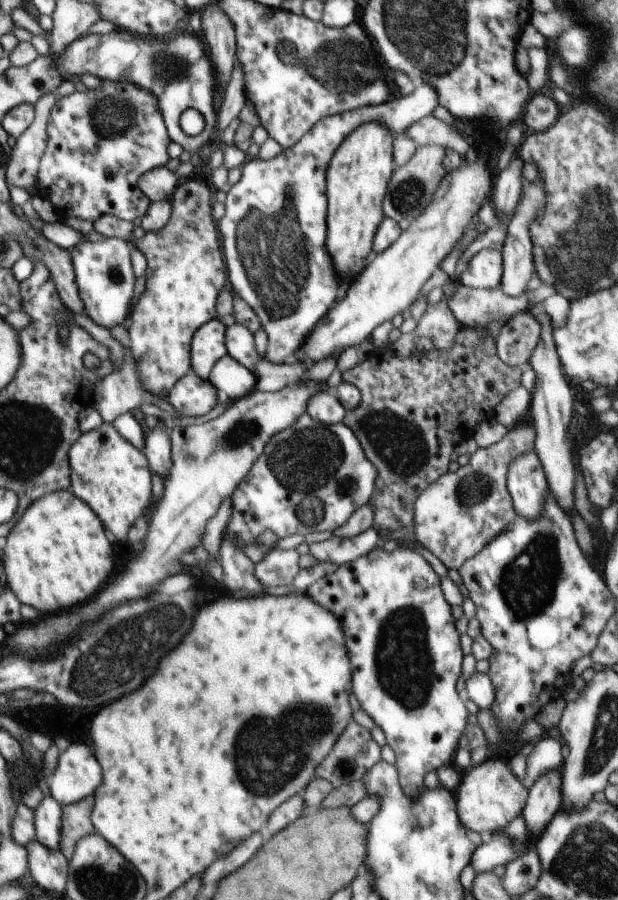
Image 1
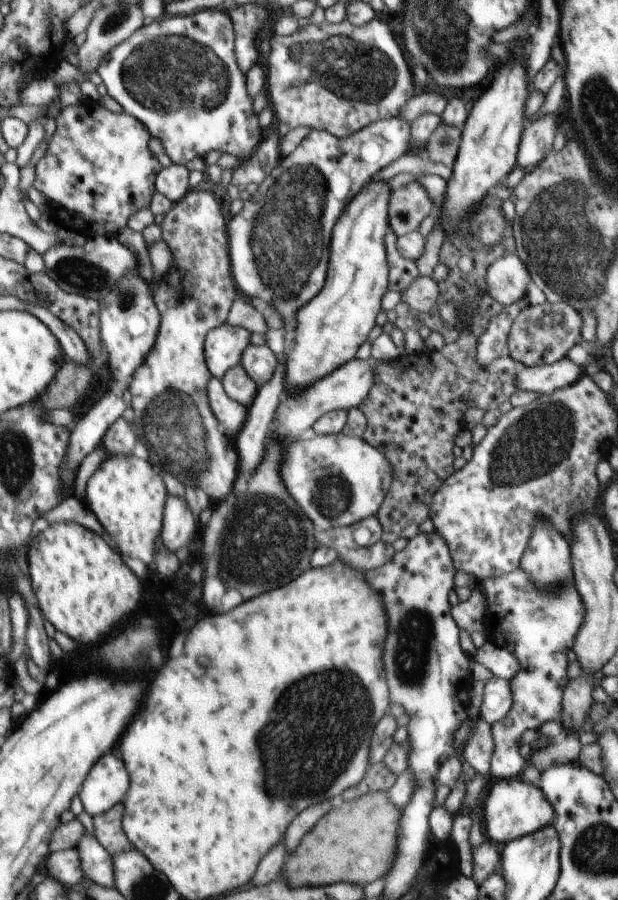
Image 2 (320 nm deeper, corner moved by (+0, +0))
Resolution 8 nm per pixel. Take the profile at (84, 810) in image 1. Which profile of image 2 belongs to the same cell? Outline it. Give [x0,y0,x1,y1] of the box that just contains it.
[93,802,134,855]

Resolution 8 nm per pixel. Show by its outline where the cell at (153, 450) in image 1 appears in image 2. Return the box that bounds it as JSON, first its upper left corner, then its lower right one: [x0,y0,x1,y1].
[160,495,196,554]

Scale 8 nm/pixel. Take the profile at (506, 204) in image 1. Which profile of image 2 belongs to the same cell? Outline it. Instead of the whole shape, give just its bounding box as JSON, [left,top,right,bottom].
[518,113,556,170]

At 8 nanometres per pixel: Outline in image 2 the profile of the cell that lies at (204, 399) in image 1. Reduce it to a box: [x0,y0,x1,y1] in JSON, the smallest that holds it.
[207,377,248,440]

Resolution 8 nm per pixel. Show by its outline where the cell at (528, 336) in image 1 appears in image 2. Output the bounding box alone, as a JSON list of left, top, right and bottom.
[507,302,583,367]

